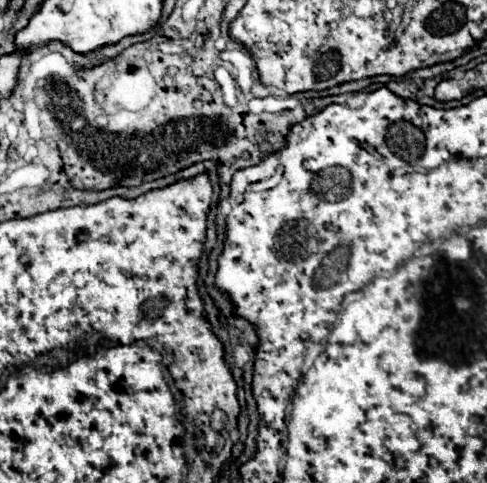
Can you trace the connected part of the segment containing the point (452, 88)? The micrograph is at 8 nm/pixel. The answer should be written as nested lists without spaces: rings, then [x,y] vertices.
[[[442,80],[438,86],[436,86],[436,100],[440,102],[446,102],[446,100],[456,100],[456,80]]]

